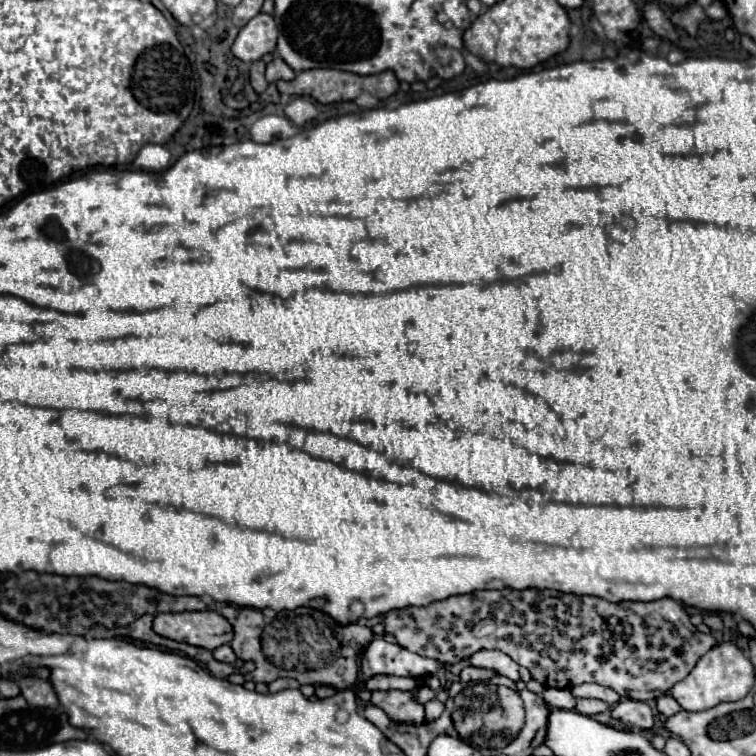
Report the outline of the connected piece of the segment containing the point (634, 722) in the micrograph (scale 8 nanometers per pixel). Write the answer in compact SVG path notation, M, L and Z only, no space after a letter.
M623 699L611 709L611 717L615 721L623 721L625 725L631 725L635 729L655 729L653 711L647 703L635 701L635 699Z

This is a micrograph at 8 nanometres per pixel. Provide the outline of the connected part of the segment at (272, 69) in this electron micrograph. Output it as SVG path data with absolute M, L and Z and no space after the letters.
M275 53L273 61L267 65L267 81L277 83L277 81L291 81L291 79L295 79L295 71L291 71L291 67L287 67L287 63Z

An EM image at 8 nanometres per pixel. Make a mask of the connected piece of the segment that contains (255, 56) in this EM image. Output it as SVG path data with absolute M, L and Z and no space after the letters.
M259 13L239 31L231 51L245 63L259 61L263 55L271 53L277 47L277 35L279 33L273 17L267 13Z

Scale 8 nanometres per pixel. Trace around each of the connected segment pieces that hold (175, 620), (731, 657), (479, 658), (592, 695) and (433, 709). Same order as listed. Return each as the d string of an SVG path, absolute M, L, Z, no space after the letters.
M215 611L199 613L159 613L153 619L153 631L173 641L183 641L203 649L217 649L233 639L233 627Z
M719 643L713 647L699 663L693 667L693 671L675 687L671 689L673 699L685 709L685 711L705 711L719 703L731 703L743 699L753 685L753 665L751 661L731 643Z
M481 649L475 655L471 655L471 665L481 667L481 669L491 669L499 675L509 677L511 681L529 681L531 675L527 669L517 665L509 655L503 651L493 651L493 649Z
M581 683L581 685L575 685L571 687L571 693L573 697L581 699L581 697L589 697L589 699L601 699L609 705L615 705L621 697L617 695L615 697L615 691L611 691L609 687L603 687L603 685L597 685L597 683Z
M431 699L425 705L425 715L427 715L427 719L437 719L443 713L443 709L445 709L445 705L439 699Z

